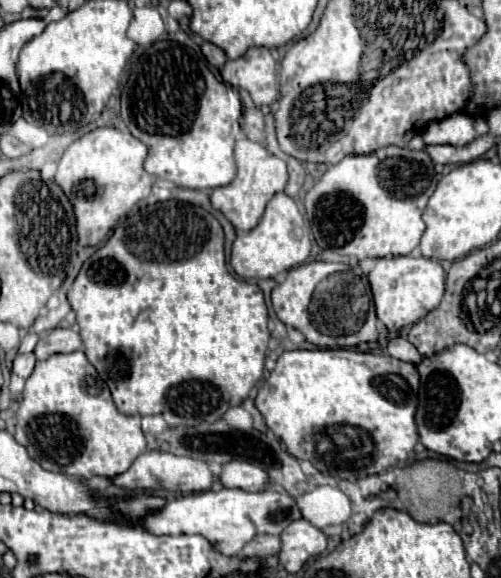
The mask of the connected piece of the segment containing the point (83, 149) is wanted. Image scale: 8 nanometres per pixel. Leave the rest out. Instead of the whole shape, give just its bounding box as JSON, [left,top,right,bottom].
[56,128,156,246]

